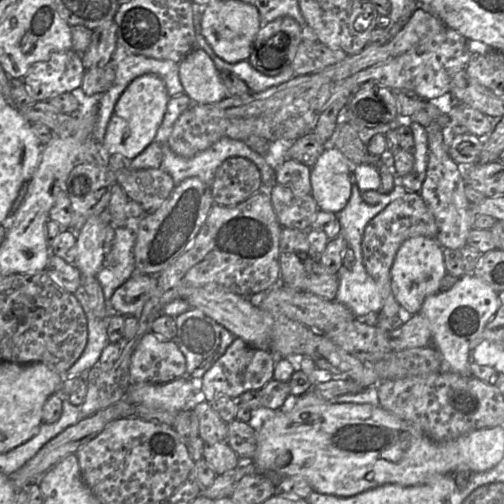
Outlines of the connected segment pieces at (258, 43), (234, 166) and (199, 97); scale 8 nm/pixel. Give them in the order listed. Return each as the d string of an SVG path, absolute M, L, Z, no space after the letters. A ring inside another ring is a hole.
M289 16L267 23L259 29L247 61L264 75L280 74L292 64L301 33L300 24Z
M231 157L217 169L211 187L214 204L234 206L262 189L258 167L243 157Z
M194 49L182 59L179 78L193 104L218 103L228 97L219 70L203 49Z

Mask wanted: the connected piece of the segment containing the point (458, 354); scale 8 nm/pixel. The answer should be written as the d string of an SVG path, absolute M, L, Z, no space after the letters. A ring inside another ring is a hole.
M474 274L458 278L448 290L438 291L427 297L419 313L429 321L432 342L442 357L442 370L470 375L470 354L481 340L487 323L499 308L499 295L493 288Z

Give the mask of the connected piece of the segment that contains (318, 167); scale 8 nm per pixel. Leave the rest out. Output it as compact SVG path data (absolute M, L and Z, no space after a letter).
M326 145L310 168L311 195L320 210L337 213L351 195L351 164L335 147Z

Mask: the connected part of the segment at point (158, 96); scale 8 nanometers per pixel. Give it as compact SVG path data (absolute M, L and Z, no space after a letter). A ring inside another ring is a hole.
M149 73L135 78L121 94L115 105L104 141L100 145L102 151L106 155L120 154L128 162L133 160L155 140L169 99L164 81L158 75Z

